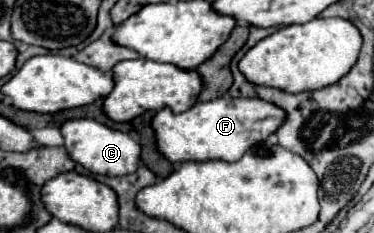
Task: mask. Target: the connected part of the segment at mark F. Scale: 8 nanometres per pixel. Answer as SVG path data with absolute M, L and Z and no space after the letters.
M223 95L207 103L195 103L185 113L173 113L171 109L161 109L151 127L157 135L159 151L171 161L207 161L207 159L223 159L237 161L249 147L259 141L265 141L271 133L275 133L287 119L287 113L275 103L267 103L259 97L231 97Z

